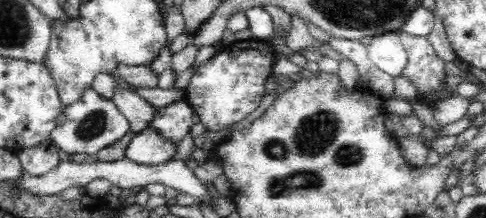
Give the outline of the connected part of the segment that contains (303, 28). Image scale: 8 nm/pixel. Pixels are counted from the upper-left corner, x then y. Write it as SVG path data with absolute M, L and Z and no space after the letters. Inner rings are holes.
M290 16L290 29L288 30L286 44L290 50L298 52L298 50L309 50L310 52L318 50L322 54L330 57L338 62L345 59L343 54L340 54L333 48L322 45L320 41L312 38L308 33L308 22L299 16Z

